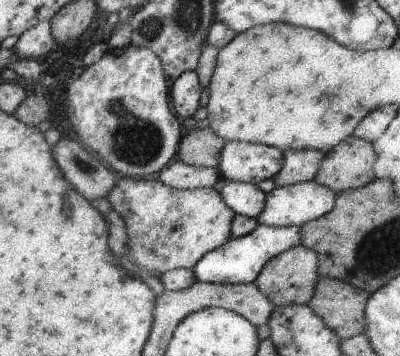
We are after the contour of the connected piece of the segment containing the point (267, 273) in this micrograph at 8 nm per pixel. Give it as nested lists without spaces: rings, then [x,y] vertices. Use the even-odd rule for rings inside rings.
[[[306,245],[291,248],[286,253],[270,261],[258,277],[257,285],[272,299],[278,307],[288,305],[308,305],[316,296],[319,286],[321,258],[317,250]]]

